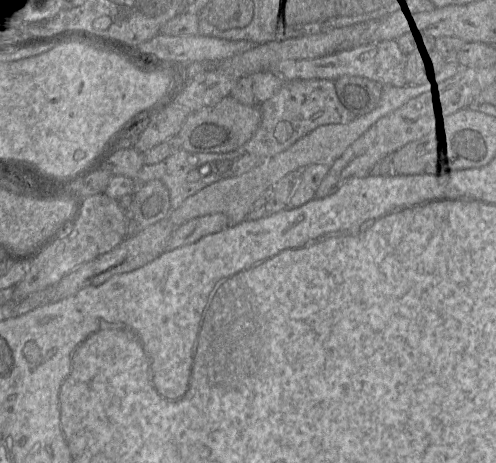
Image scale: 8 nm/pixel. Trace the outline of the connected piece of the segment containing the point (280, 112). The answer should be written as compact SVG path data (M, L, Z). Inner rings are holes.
M326 79L295 80L286 82L284 86L270 99L260 106L261 121L253 136L242 146L226 153L197 153L179 149L164 160L156 164L144 164L133 180L135 191L139 186L151 180L160 180L170 194L171 209L178 208L188 197L194 195L204 187L219 180L242 175L256 166L268 161L273 156L288 149L297 140L314 129L328 124L347 124L358 116L349 111L340 101L335 87L335 82Z

